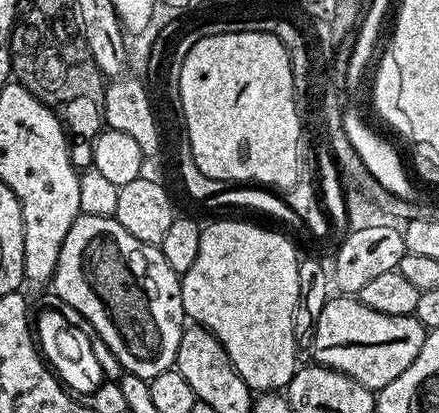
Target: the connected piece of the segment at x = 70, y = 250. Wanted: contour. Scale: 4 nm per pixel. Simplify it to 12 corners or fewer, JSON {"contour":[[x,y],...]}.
{"contour":[[81,213],[50,285],[149,382],[176,364],[181,274]]}

